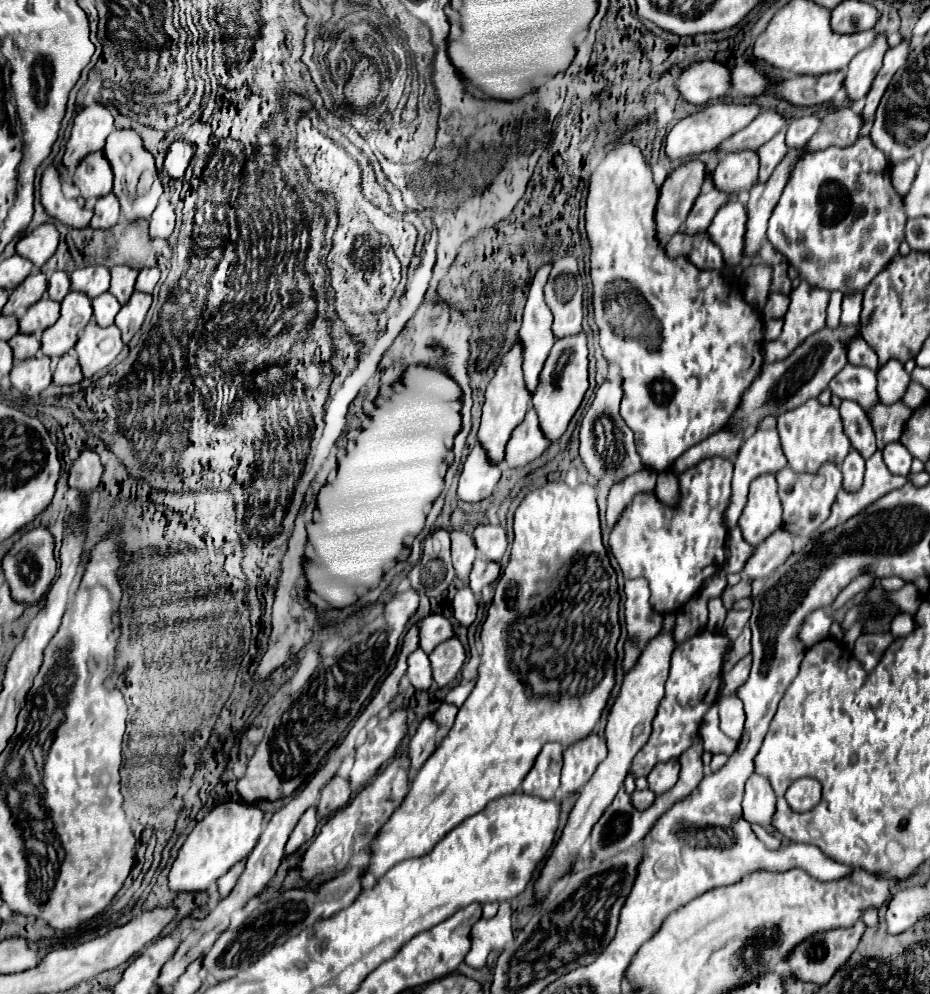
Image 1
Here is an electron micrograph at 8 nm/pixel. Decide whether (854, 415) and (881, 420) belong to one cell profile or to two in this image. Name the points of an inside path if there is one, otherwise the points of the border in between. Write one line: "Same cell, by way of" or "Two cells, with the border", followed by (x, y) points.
Two cells, with the border (868, 413), (868, 418), (870, 418), (870, 422), (872, 423), (875, 432), (875, 437), (878, 441), (879, 446)

